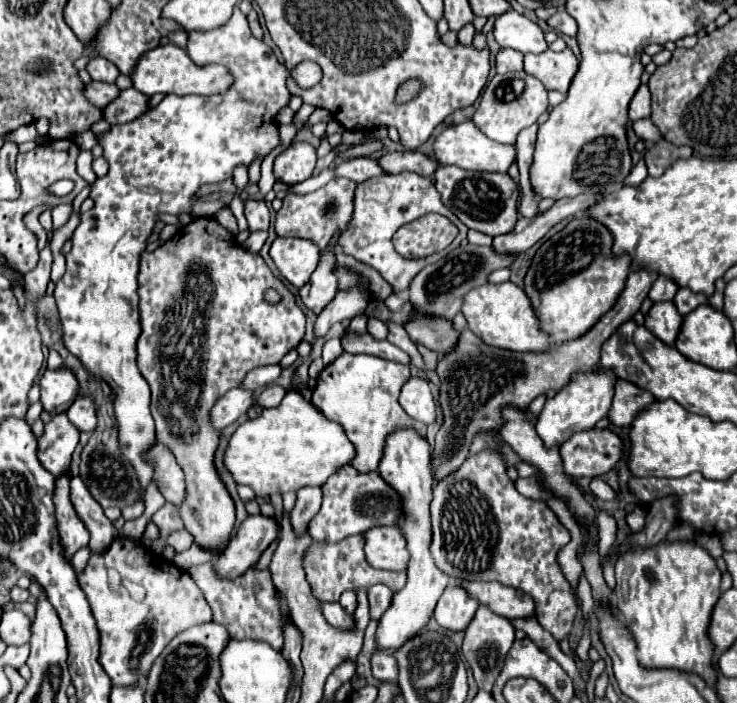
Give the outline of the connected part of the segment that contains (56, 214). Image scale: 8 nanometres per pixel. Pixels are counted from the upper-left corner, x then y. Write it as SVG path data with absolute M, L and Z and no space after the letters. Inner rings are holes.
M58 204L54 210L52 210L52 218L54 218L54 228L58 228L58 226L62 226L68 218L70 218L70 214L72 214L72 204Z

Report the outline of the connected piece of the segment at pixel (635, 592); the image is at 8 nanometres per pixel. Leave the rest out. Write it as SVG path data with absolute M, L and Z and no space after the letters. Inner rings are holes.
M660 542L654 548L638 548L638 552L626 552L622 560L616 560L616 588L614 602L626 618L634 640L638 644L638 658L646 668L678 668L684 672L696 672L708 684L716 680L712 668L712 646L706 638L710 612L720 598L720 570L710 552L692 542Z

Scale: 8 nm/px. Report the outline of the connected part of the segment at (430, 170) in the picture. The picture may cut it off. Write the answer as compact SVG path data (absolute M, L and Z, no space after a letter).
M396 150L390 154L380 156L380 166L388 174L398 174L398 172L418 172L418 176L434 176L438 162L432 160L430 156L418 152L418 150Z

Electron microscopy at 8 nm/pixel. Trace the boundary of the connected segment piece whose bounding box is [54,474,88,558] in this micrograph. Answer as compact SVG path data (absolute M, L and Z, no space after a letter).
M64 474L60 480L56 480L56 494L54 494L54 504L56 504L56 520L58 520L58 530L60 530L60 540L64 544L64 554L70 558L76 550L88 544L88 530L84 528L82 520L78 518L72 502L70 502L70 492L68 492L68 474Z

